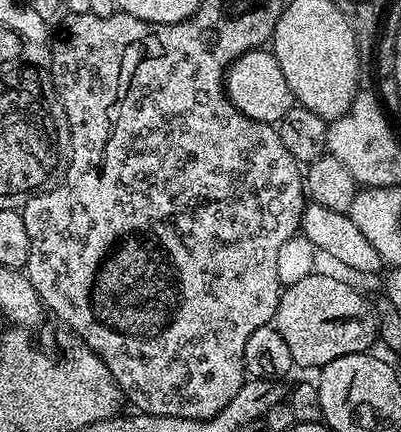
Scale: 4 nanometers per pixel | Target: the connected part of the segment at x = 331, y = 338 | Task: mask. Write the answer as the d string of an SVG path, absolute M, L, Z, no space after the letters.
M321 270L311 272L308 278L300 278L300 282L285 285L284 291L278 297L278 309L272 324L278 329L280 337L284 338L293 363L298 368L320 370L328 362L344 358L344 354L373 349L373 344L379 339L378 320L371 308L371 301L362 297L352 285L345 284L334 276L325 276Z

